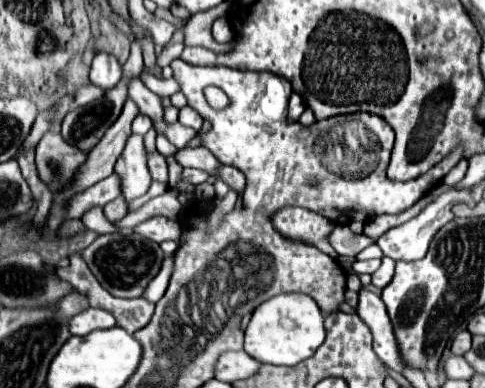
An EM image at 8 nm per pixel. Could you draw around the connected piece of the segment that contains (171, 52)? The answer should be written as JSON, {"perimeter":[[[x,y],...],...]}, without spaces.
{"perimeter":[[[168,43],[168,45],[164,47],[164,51],[158,55],[156,65],[158,65],[158,67],[166,67],[166,65],[170,65],[172,59],[180,57],[182,49],[184,49],[184,43]]]}

